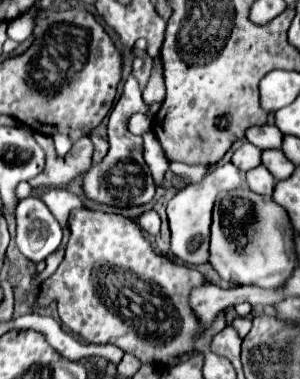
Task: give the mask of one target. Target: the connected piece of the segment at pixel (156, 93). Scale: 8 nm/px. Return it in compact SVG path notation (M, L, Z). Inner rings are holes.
M152 58L152 72L150 72L150 80L148 80L146 88L142 90L142 98L146 104L164 100L164 80L162 80L158 58Z

